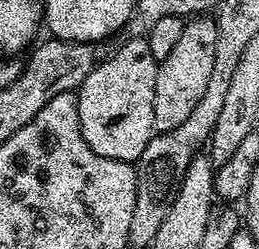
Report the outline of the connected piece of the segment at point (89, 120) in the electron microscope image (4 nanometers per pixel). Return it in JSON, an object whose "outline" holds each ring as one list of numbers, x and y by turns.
{"outline":[[145,37,126,39,123,44,88,73,76,94,84,141,88,141,100,157,133,164,156,133,152,121,152,97,159,60,152,57,152,49,148,49]]}

